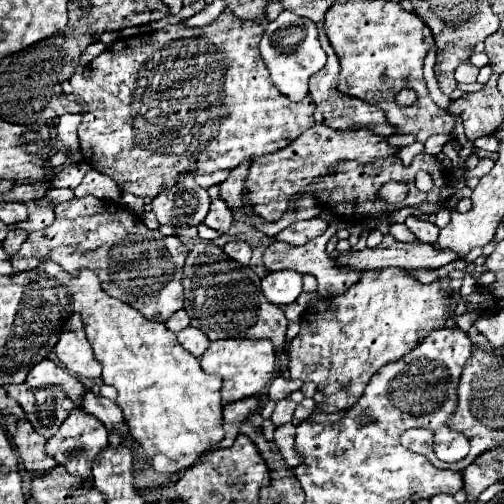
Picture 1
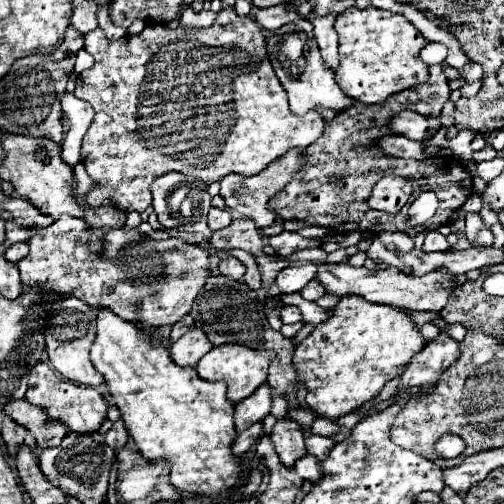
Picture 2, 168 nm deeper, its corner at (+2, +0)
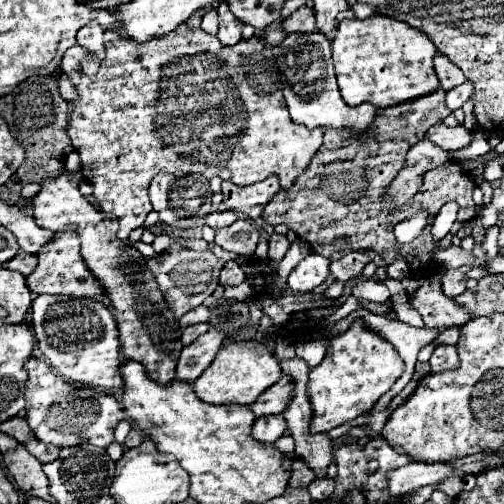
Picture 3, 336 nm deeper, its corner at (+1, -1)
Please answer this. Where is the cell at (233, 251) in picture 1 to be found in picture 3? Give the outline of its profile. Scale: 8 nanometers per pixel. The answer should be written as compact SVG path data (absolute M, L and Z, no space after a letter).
M229 261L223 269L221 269L221 275L219 275L219 285L223 287L229 287L229 285L239 285L243 283L247 277L243 273L243 269L235 263L235 261Z

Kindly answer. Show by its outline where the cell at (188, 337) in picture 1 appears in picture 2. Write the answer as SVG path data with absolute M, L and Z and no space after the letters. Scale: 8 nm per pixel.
M192 328L172 344L170 356L178 366L196 366L198 360L210 350L212 350L212 344L206 338L206 334L198 328Z

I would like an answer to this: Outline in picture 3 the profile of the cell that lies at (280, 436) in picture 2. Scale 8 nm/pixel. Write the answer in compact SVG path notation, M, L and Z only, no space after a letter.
M285 459L285 465L291 467L291 487L309 487L309 483L315 479L315 473L305 465L303 459Z

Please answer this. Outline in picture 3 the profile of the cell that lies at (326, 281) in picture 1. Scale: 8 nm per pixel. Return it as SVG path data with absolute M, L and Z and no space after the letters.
M431 279L425 281L425 285L413 297L409 297L409 303L419 311L425 329L437 329L439 333L451 327L461 329L463 323L473 317L469 311L463 311L463 307L459 307L451 297L447 297L441 291L441 285Z

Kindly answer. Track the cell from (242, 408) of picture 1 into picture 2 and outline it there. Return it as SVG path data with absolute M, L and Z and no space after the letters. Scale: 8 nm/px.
M262 384L250 398L238 402L234 406L234 424L236 432L244 432L250 424L260 422L272 408L272 396L270 396L270 386Z

